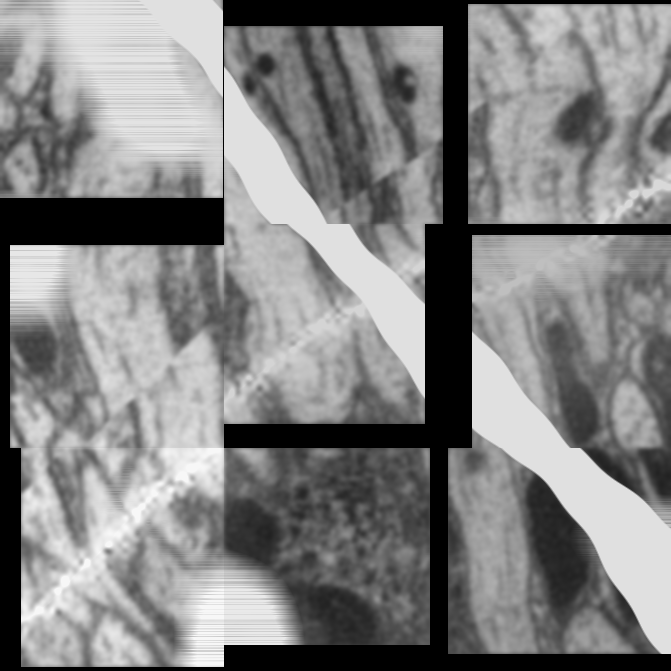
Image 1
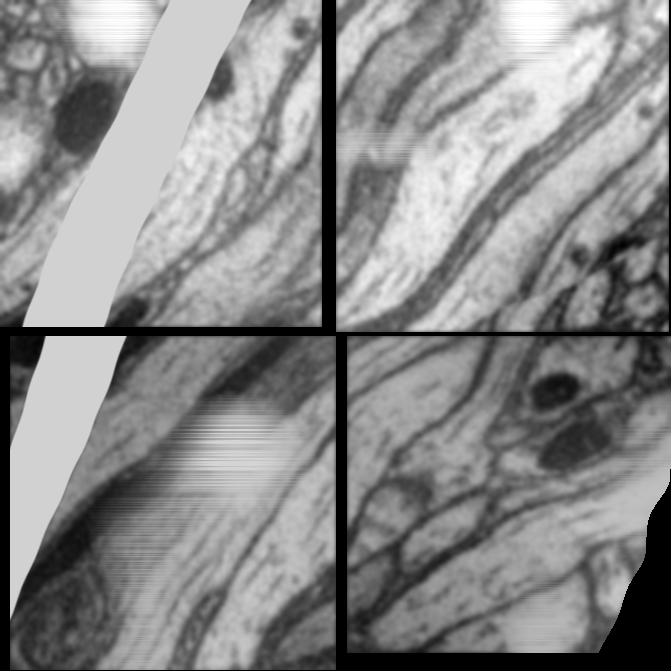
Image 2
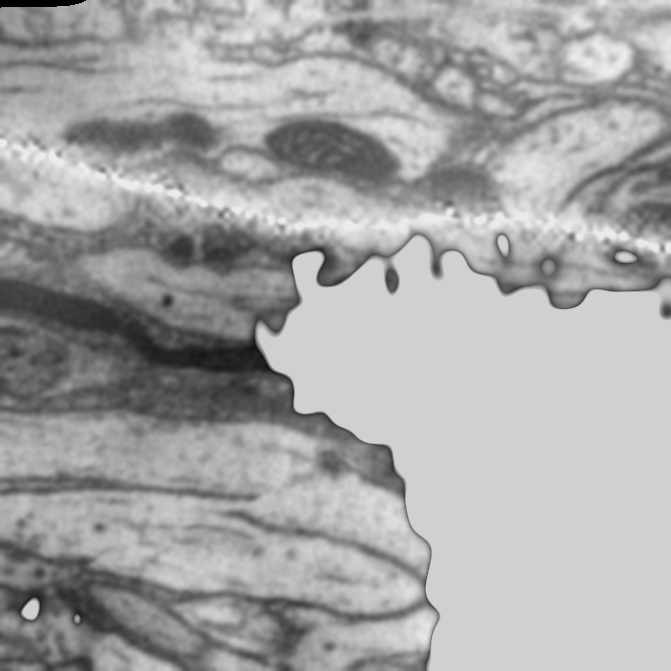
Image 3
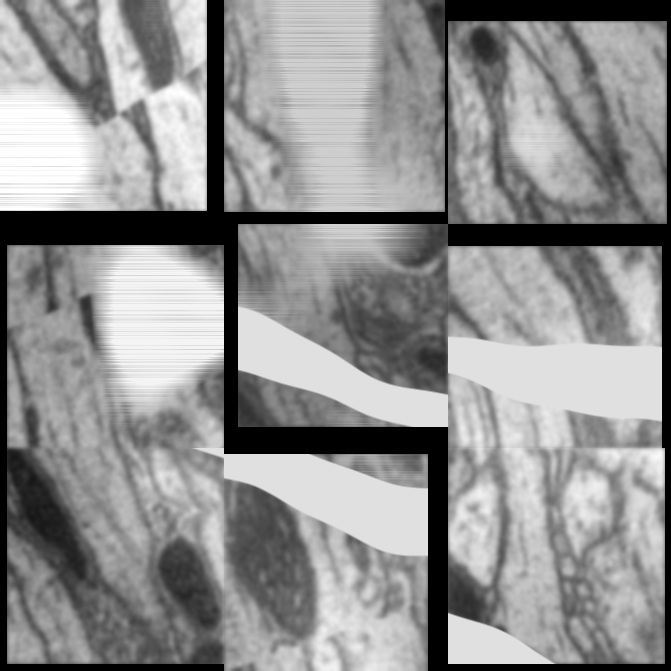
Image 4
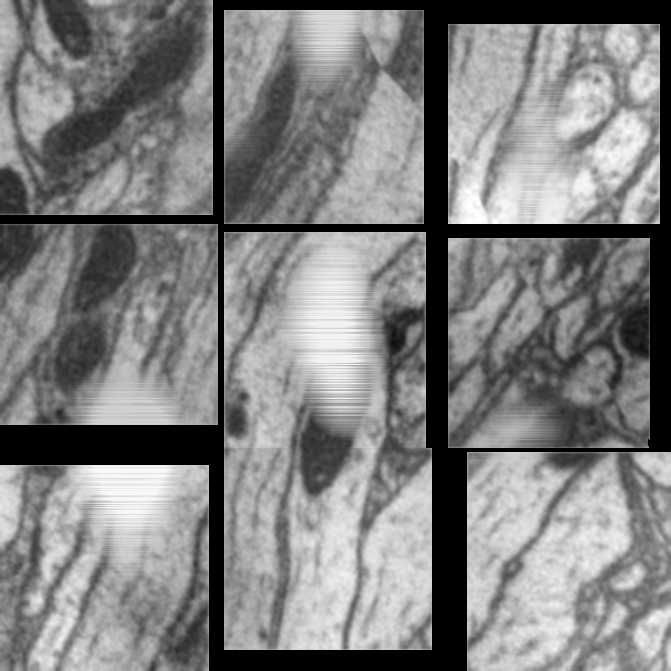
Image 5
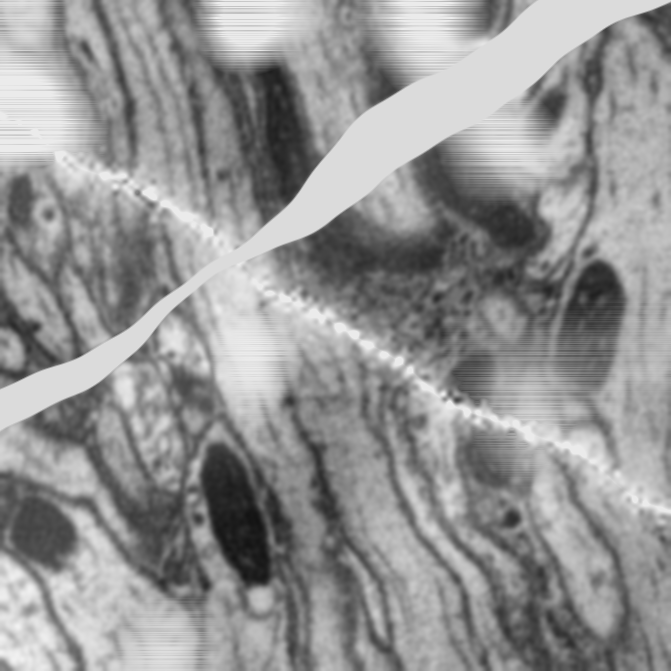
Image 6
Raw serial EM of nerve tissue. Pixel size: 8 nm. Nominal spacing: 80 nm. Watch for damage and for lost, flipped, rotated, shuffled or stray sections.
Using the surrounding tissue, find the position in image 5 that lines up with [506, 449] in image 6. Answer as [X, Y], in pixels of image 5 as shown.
[74, 341]

